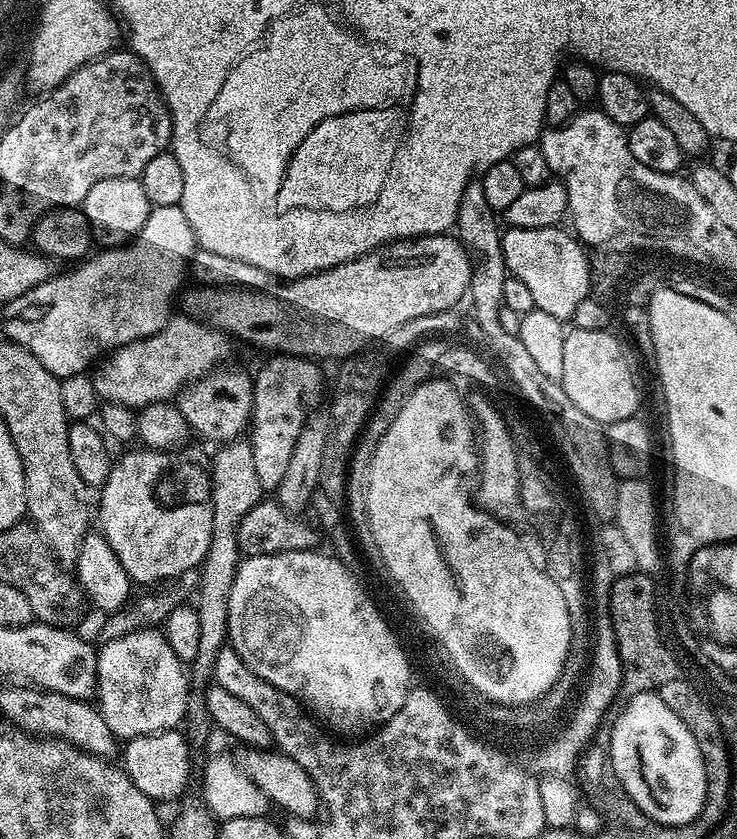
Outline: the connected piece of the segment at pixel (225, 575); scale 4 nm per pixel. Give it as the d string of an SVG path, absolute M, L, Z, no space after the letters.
M247 439L230 440L215 449L216 457L210 460L212 473L212 541L203 564L198 569L200 589L196 592L194 607L198 614L198 654L190 661L190 680L193 685L207 685L212 680L218 650L228 644L228 603L230 586L234 586L236 567L242 553L236 541L236 531L250 510L259 504L266 489L258 482L254 470L254 450Z

